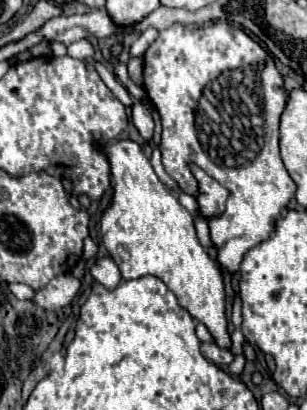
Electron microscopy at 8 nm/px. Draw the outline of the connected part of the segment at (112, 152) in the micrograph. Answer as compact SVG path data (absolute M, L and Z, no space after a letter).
M112 140L98 150L108 158L112 172L112 202L100 220L106 250L122 272L122 280L146 274L158 276L198 322L206 324L220 348L230 348L224 314L224 280L218 264L206 254L196 238L192 216L158 180L150 160L134 140Z

